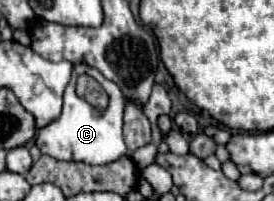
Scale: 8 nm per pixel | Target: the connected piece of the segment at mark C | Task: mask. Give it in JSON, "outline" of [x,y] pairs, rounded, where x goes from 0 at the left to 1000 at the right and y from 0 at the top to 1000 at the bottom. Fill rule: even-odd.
{"outline":[[[266,318],[266,378],[259,378],[259,408],[245,418],[237,438],[237,478],[230,478],[230,557],[208,597],[179,607],[172,627],[142,637],[135,647],[135,726],[157,766],[179,766],[208,796],[274,796],[274,806],[310,806],[310,816],[398,816],[398,806],[420,806],[427,786],[478,786],[507,846],[566,816],[573,796],[573,736],[595,697],[595,667],[588,647],[573,637],[573,587],[588,567],[617,567],[624,557],[624,498],[617,498],[617,468],[609,448],[588,428],[588,418],[566,418],[558,428],[558,458],[551,458],[551,488],[544,507],[529,517],[522,557],[536,567],[544,607],[551,607],[551,647],[558,647],[558,697],[529,726],[529,736],[507,736],[493,756],[471,756],[456,706],[449,706],[449,677],[442,677],[442,627],[449,627],[449,527],[456,527],[456,498],[449,498],[449,468],[434,448],[427,418],[412,418],[405,398],[391,398],[361,348],[318,328],[318,318]],[[288,368],[325,368],[339,378],[369,428],[376,448],[391,458],[398,478],[398,527],[391,547],[369,567],[354,557],[339,527],[310,517],[281,468],[274,468],[274,398]]]}

